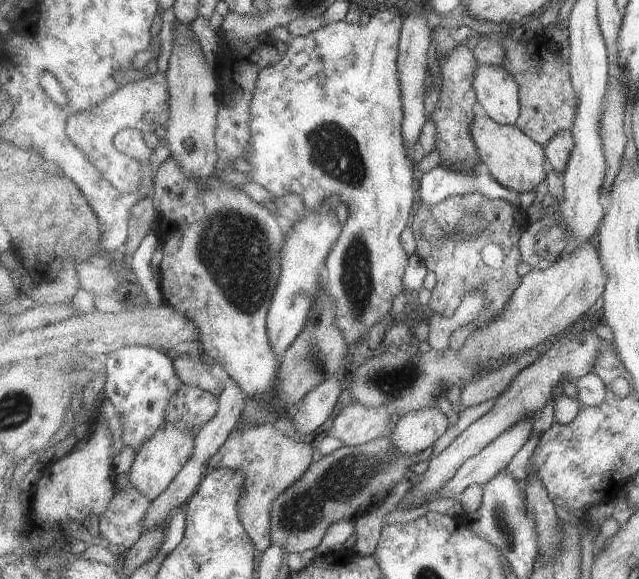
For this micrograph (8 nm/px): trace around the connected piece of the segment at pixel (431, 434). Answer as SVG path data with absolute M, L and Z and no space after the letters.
M439 408L410 412L392 427L392 439L397 452L405 456L420 453L434 445L450 426L448 415Z

